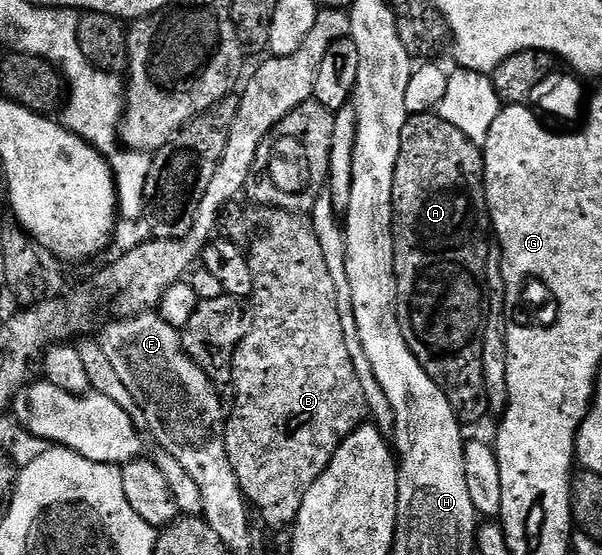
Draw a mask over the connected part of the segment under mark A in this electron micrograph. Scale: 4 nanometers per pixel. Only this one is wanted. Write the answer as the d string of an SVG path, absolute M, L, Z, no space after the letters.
M430 113L427 115L410 115L403 125L401 144L399 145L399 161L395 165L393 178L393 268L397 278L397 320L401 326L403 337L411 349L413 356L423 365L423 369L443 389L451 409L457 414L462 424L477 423L485 414L490 414L489 398L483 377L483 345L481 336L485 326L487 314L487 296L485 293L485 266L491 257L489 239L487 234L487 208L485 205L485 156L482 148L473 143L455 125L443 121L440 115Z

